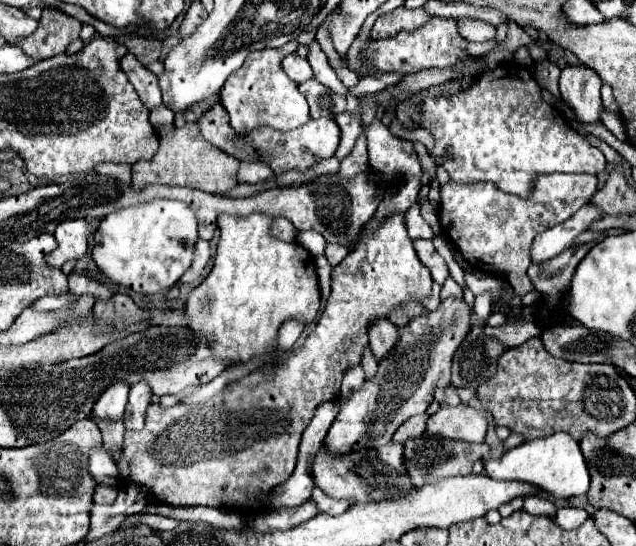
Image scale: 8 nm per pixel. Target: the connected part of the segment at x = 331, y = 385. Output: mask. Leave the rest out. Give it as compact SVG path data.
M391 211L381 221L369 223L367 231L359 239L353 253L349 253L331 275L331 297L327 307L305 343L281 361L275 371L259 369L251 375L225 385L211 399L197 405L163 407L153 403L147 409L145 427L141 431L125 431L123 447L115 465L119 479L129 485L147 487L147 493L167 505L209 505L233 511L247 509L249 497L263 497L273 487L285 483L295 469L297 449L301 433L311 421L317 405L339 397L343 373L359 365L363 349L367 347L367 327L379 317L385 317L389 309L405 301L421 301L431 293L429 269L417 259L413 251L413 239L405 227L405 213Z

